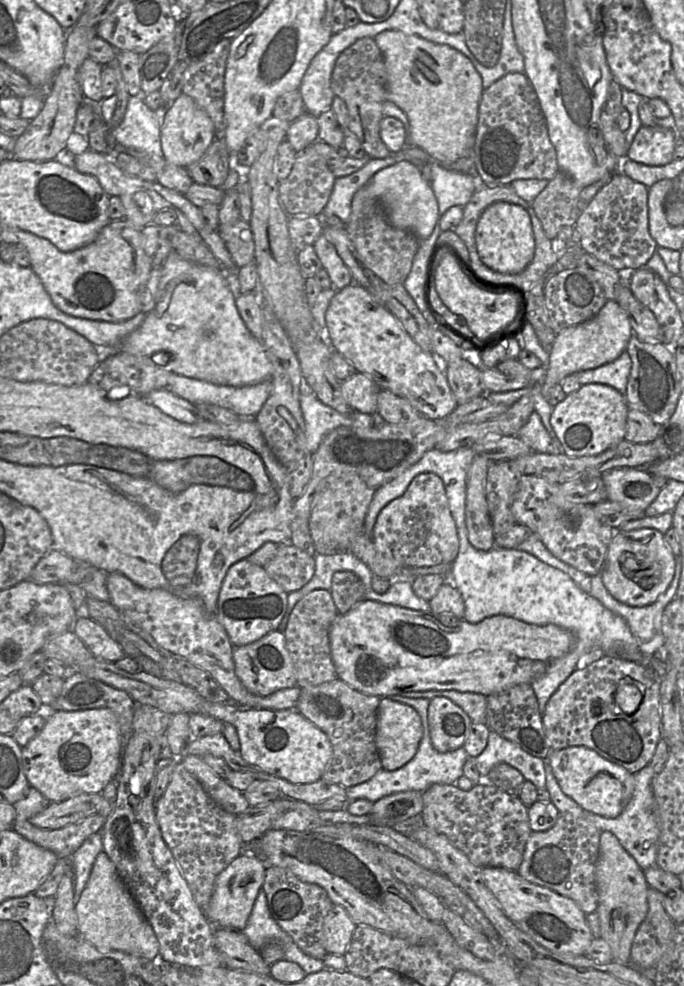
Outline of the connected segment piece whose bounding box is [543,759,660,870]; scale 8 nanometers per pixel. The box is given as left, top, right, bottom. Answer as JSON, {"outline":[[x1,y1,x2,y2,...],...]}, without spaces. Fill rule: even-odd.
{"outline":[[548,759,543,760,545,761,546,789,550,793,550,801,558,809,559,814,570,813,593,823,602,832,612,832,642,870,647,870,656,865,660,827,658,808,652,790,652,781,657,774,655,774,650,764,634,773,635,787,633,795,623,812,618,817,608,818,584,810,572,798,565,795,552,772]]}

